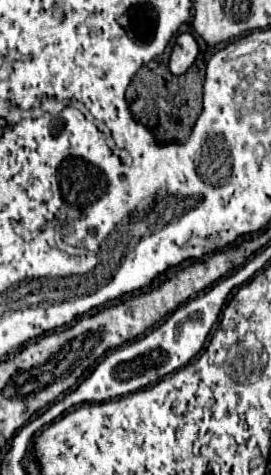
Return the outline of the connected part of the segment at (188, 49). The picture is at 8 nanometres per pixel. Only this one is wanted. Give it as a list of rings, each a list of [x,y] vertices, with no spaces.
[[[180,33],[174,41],[174,49],[168,61],[168,67],[174,75],[182,75],[186,73],[186,69],[194,63],[198,55],[198,45],[194,41],[194,37],[190,33]]]

